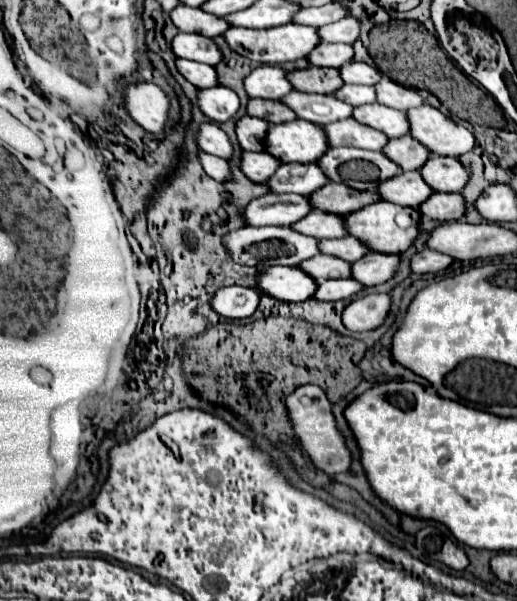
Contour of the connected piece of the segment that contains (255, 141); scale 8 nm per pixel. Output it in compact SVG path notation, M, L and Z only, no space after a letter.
M243 116L237 122L237 138L243 150L253 150L253 152L265 152L265 138L269 130L269 122L253 116Z

